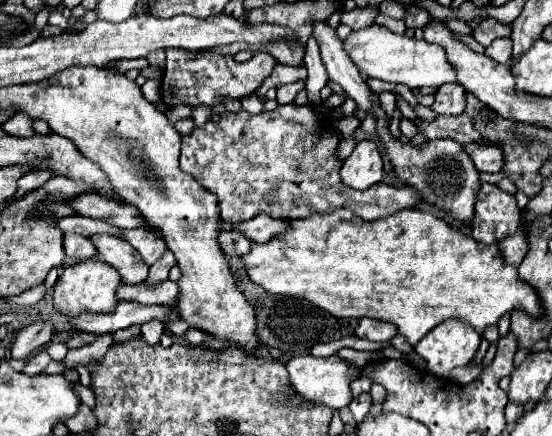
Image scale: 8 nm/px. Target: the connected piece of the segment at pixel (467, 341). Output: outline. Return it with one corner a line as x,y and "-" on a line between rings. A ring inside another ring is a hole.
445,320
427,332
427,336
415,346
415,352
427,360
429,372
435,376
447,376
449,370
467,366
473,360
479,342
481,336
473,328
467,328
467,324

